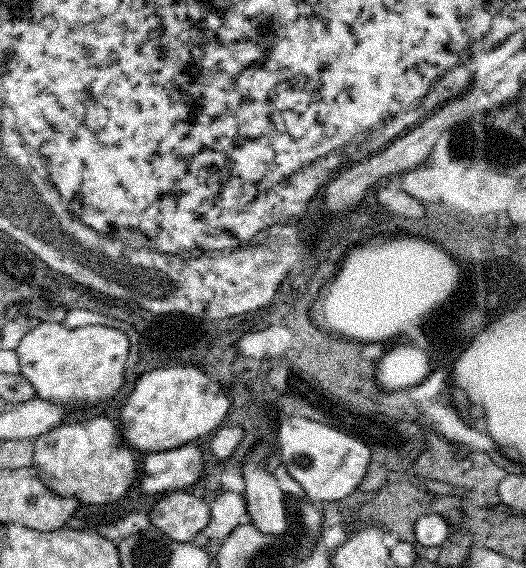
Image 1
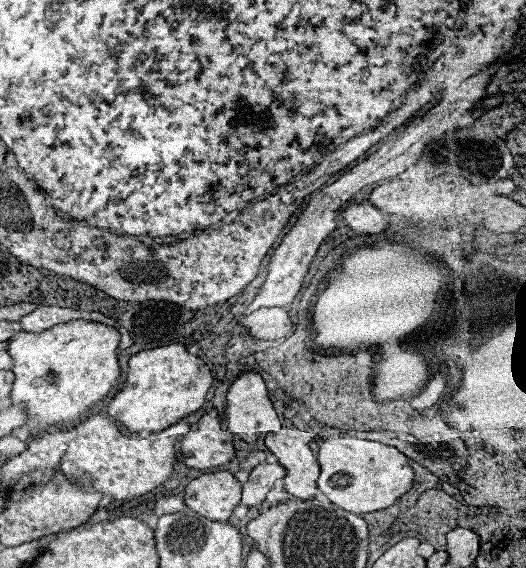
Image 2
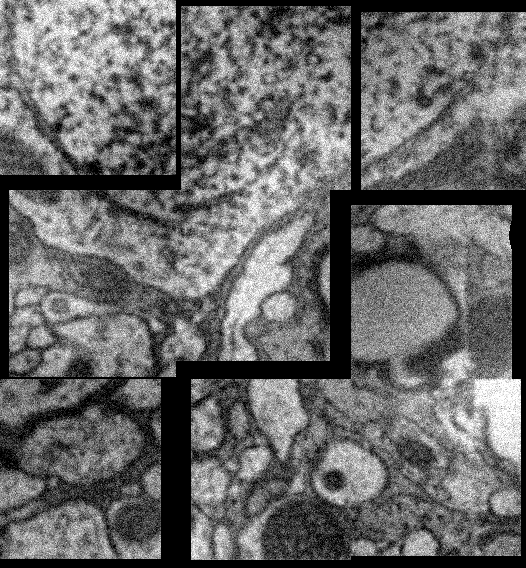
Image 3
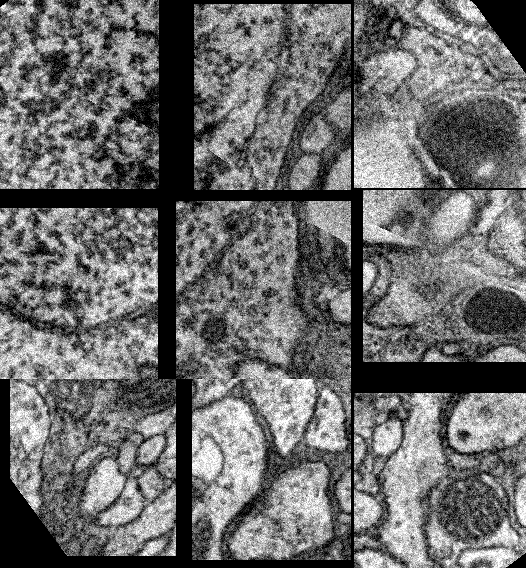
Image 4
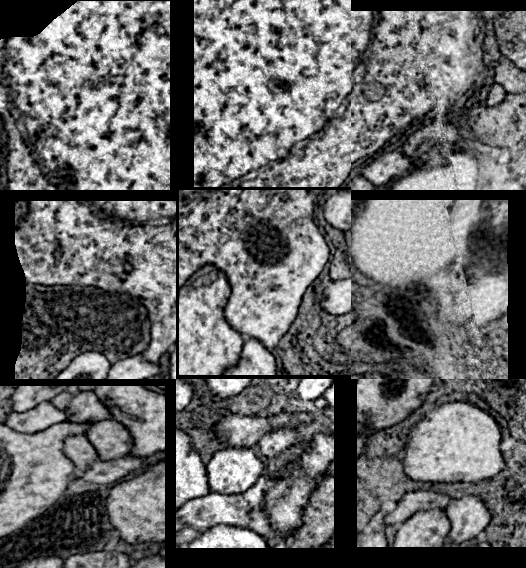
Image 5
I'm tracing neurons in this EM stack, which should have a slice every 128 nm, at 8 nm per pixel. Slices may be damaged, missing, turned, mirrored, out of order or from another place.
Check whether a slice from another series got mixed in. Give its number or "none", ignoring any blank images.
none

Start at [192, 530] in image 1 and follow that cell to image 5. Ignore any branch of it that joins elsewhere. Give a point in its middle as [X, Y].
[233, 470]

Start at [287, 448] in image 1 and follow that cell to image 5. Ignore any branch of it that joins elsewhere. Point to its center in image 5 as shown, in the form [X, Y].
[456, 442]

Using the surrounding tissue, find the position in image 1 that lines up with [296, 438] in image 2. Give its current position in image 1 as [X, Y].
[268, 462]

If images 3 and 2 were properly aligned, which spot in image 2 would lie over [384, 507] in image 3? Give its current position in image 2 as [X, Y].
[423, 509]

